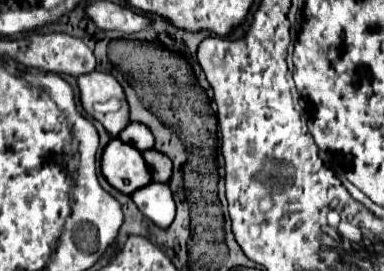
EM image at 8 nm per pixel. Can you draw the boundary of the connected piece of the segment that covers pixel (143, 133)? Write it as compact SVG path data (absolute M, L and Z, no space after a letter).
M129 123L129 125L121 131L119 139L121 139L123 143L127 143L127 145L133 145L133 147L139 149L139 151L153 149L153 145L155 145L153 133L151 133L145 125L141 125L141 123Z

